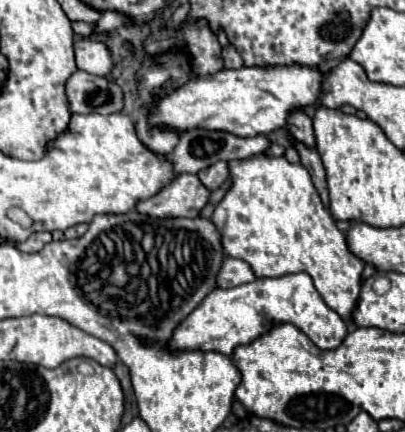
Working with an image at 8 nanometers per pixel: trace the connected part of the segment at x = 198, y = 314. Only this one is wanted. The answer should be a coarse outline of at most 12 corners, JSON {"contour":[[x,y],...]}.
{"contour":[[310,274],[214,288],[170,352],[230,356],[274,324],[334,350],[348,324]]}

